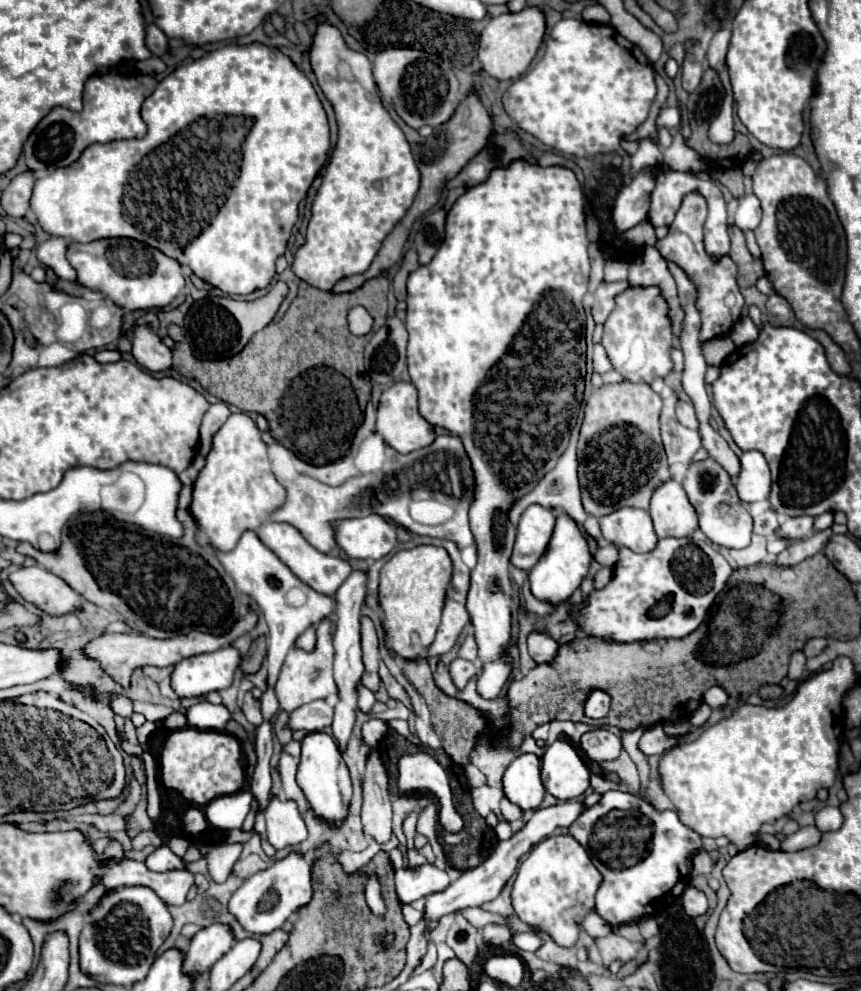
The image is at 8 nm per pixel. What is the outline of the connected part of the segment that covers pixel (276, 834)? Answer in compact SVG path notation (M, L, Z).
M273 797L269 807L265 809L265 823L267 823L267 841L275 849L299 845L307 837L305 823L293 801L281 801L279 797Z

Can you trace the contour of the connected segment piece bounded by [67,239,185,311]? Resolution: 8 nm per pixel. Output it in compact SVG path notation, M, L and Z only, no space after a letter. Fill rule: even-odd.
M99 239L99 241L91 241L91 243L71 243L67 247L67 261L77 271L75 281L81 287L87 287L91 291L99 291L107 299L111 299L115 305L125 307L129 311L167 307L179 295L179 291L185 287L181 265L157 249L153 251L153 259L157 259L157 267L155 267L153 275L149 275L149 279L125 279L123 275L117 275L113 271L113 267L109 267L109 261L105 259L107 245L109 245L107 239Z

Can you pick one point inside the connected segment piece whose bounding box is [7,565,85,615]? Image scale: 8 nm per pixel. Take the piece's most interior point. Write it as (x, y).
(37, 585)

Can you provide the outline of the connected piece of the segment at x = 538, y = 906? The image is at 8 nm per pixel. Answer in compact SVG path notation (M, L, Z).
M555 835L533 847L519 865L513 883L513 909L529 927L547 933L561 947L571 947L581 931L583 917L593 911L593 899L601 885L601 873L593 867L587 851L571 835Z

